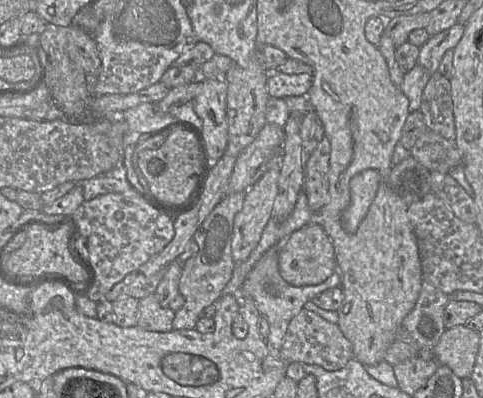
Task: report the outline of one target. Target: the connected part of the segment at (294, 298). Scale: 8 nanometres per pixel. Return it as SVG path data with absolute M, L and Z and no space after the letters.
M280 244L275 245L261 257L246 276L239 291L240 298L250 298L255 302L258 311L269 323L269 335L265 340L268 355L262 363L264 370L272 370L286 363L281 354L281 345L290 321L304 308L305 303L327 289L340 287L342 281L341 271L337 265L333 274L321 284L293 286L287 283L279 271L279 249Z

